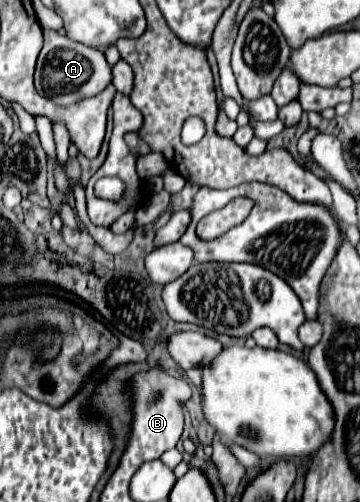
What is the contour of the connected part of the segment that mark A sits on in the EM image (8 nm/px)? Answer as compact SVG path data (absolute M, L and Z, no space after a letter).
M54 30L44 32L44 46L42 46L38 62L36 62L34 82L36 82L36 90L40 90L40 92L42 92L42 84L46 84L44 86L48 92L46 98L50 98L54 104L68 106L68 104L76 104L84 98L96 96L110 84L110 80L112 80L110 64L106 62L102 50L68 40L66 34L60 34Z

